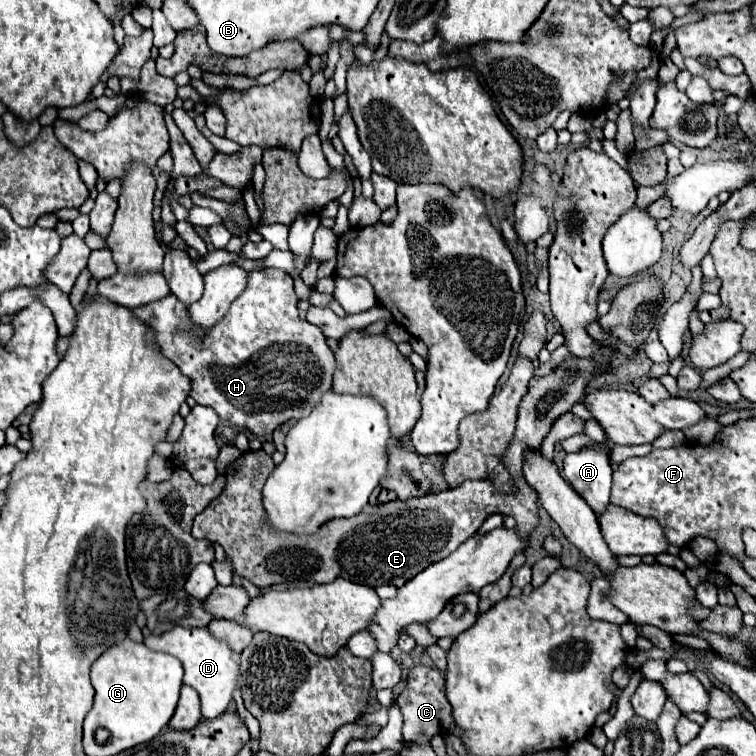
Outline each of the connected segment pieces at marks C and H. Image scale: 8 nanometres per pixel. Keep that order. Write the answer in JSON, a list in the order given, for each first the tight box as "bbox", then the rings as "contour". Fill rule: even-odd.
[{"bbox":[396,666,454,742],"contour":[[[416,666],[408,674],[408,684],[396,698],[396,704],[402,708],[404,716],[404,740],[414,742],[418,734],[426,734],[432,738],[434,734],[450,734],[450,726],[454,722],[452,718],[452,706],[444,694],[444,676],[440,670],[430,666]]]},{"bbox":[134,270,336,436],"contour":[[[254,270],[248,282],[246,290],[230,304],[226,316],[208,330],[192,322],[188,306],[176,300],[174,294],[134,308],[134,314],[158,332],[156,342],[160,350],[192,380],[190,396],[198,404],[214,408],[222,420],[228,420],[242,430],[250,430],[254,436],[270,436],[280,424],[308,416],[320,396],[332,390],[336,360],[326,344],[326,336],[322,336],[322,330],[300,318],[294,280],[286,272]]]}]

